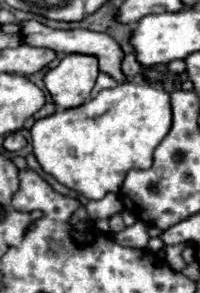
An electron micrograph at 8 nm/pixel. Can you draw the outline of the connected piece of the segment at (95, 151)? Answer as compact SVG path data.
M126 81L114 89L104 89L98 97L82 103L72 109L58 109L54 115L38 119L32 129L32 147L34 157L46 173L50 173L58 183L82 193L86 199L102 199L106 193L118 193L124 177L130 169L148 169L152 167L152 151L160 145L164 135L172 125L172 105L166 89L144 83L144 81Z

